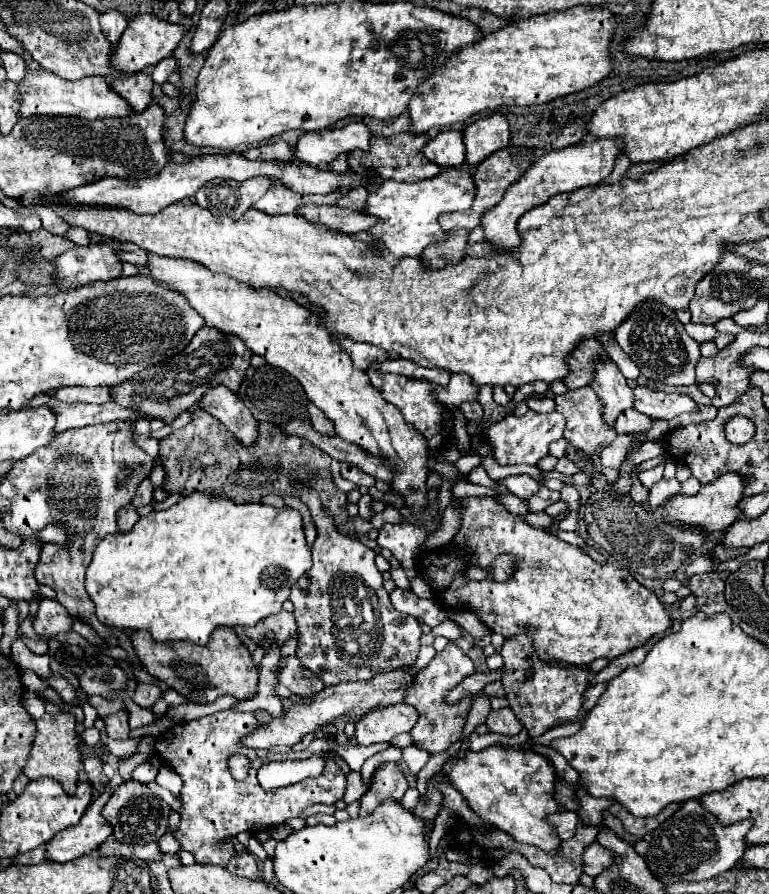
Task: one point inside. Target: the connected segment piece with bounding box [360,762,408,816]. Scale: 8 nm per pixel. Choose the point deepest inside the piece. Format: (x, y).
(390, 783)

